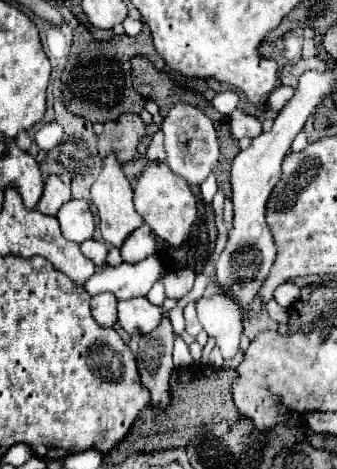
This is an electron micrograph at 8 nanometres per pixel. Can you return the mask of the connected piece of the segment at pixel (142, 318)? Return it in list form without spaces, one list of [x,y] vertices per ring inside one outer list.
[[[134,298],[118,302],[118,322],[128,334],[148,334],[152,332],[160,318],[162,308],[148,302],[148,298]]]

